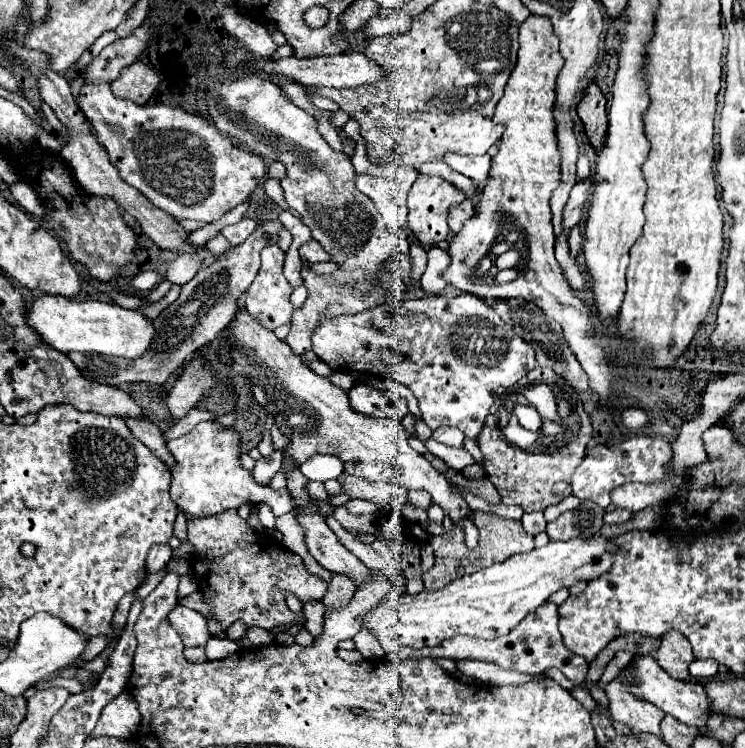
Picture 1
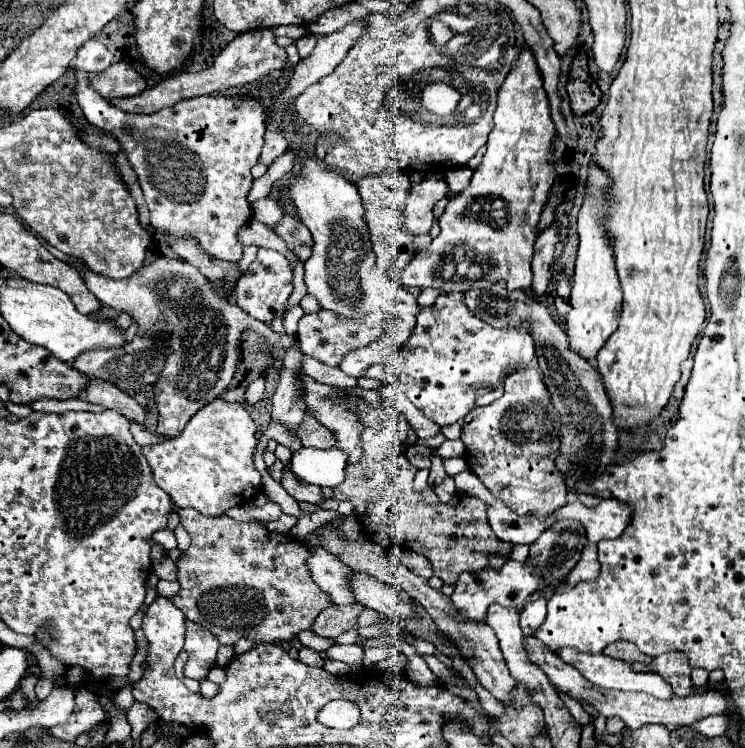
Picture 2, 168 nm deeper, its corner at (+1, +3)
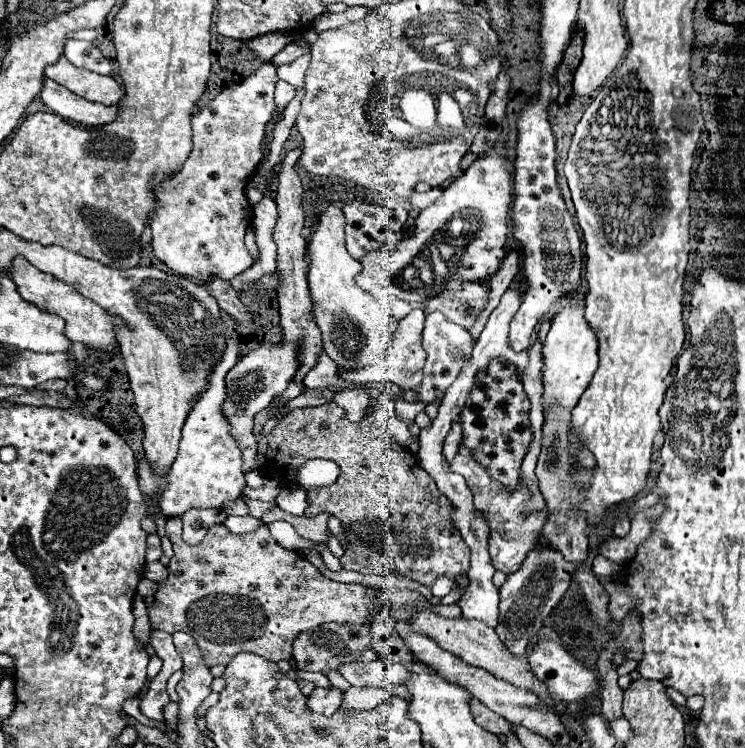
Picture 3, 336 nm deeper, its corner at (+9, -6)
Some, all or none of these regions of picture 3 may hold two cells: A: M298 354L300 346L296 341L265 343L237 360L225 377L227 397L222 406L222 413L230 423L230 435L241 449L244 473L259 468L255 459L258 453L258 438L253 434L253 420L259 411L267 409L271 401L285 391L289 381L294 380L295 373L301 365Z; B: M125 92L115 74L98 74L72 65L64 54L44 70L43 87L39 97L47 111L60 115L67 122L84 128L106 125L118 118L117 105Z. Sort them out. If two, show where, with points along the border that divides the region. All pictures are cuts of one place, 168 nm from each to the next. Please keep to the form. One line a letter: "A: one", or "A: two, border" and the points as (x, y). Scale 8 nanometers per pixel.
A: one
B: two, border (44, 76), (51, 78), (88, 100), (107, 105), (114, 104), (116, 106)

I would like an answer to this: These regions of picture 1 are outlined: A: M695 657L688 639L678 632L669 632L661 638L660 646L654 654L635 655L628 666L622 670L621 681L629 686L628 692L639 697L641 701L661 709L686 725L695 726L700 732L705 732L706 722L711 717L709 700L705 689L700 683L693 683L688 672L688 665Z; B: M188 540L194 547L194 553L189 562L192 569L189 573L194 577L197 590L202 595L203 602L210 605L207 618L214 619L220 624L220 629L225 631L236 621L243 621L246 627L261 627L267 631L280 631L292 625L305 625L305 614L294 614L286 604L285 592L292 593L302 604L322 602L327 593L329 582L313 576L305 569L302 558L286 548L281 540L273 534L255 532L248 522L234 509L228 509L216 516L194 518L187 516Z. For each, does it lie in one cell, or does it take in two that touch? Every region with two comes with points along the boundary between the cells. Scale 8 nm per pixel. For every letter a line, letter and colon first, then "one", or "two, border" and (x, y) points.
A: two, border (654, 654), (655, 660), (672, 677), (678, 680), (688, 680)
B: one

